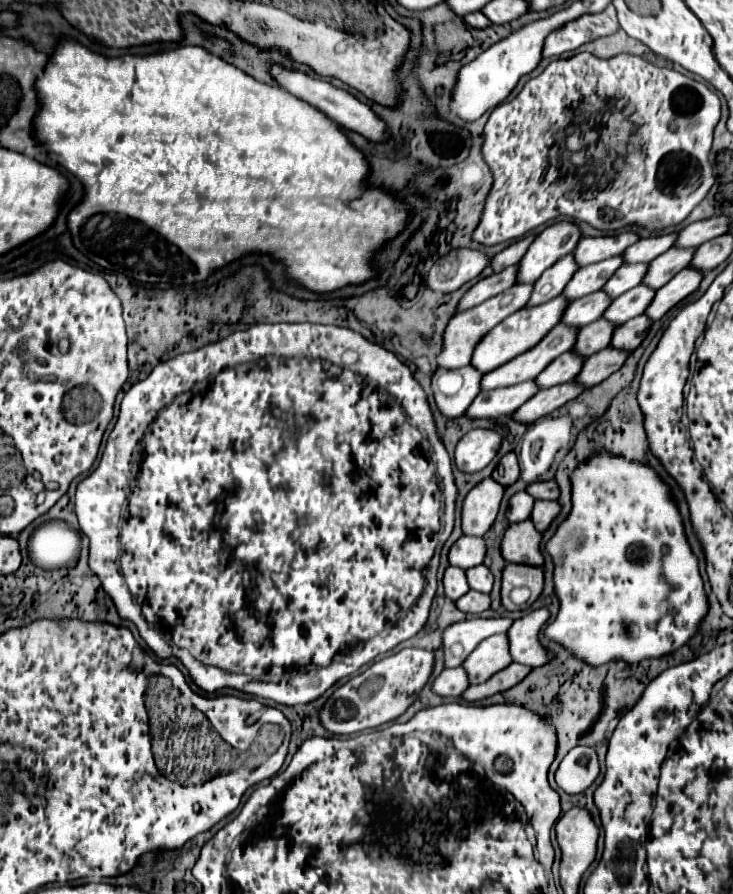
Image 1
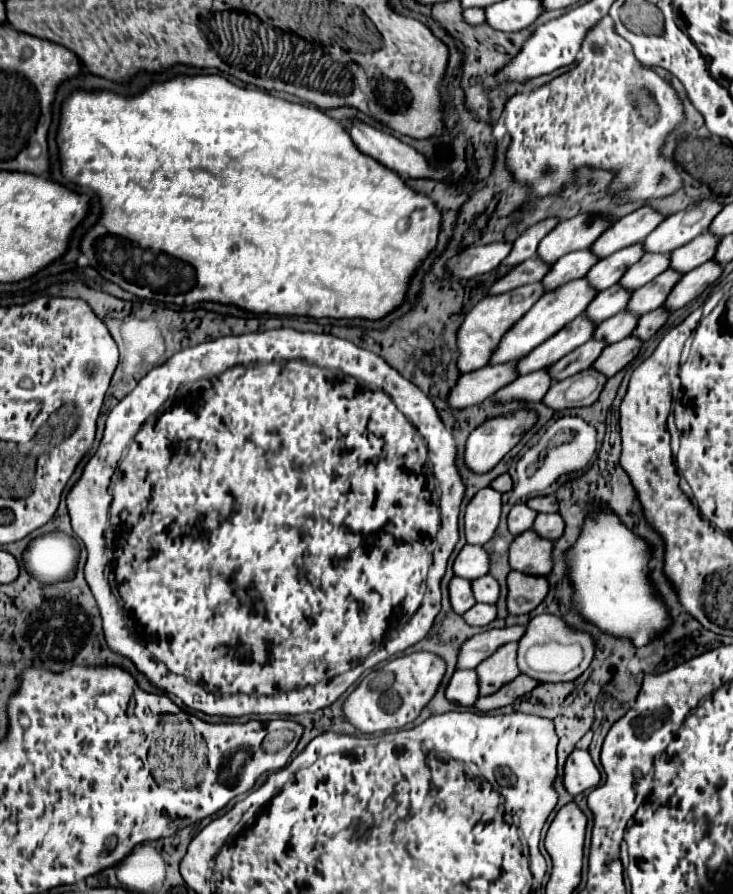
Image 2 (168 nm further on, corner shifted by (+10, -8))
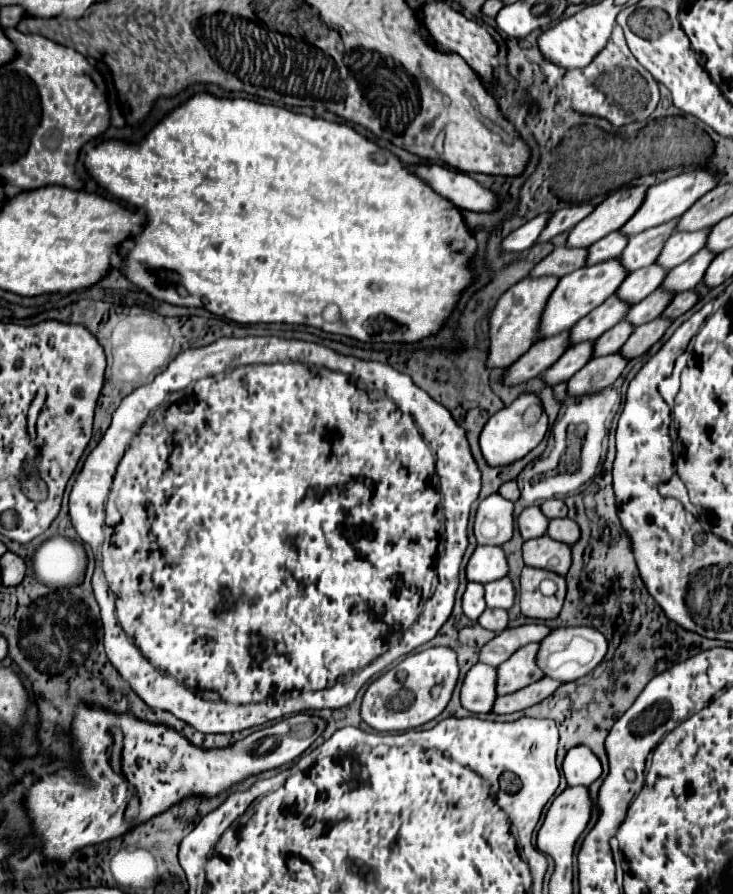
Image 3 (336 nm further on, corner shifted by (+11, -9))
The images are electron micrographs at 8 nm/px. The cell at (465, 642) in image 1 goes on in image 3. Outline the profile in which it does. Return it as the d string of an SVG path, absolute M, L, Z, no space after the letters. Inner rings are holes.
M523 624L519 628L507 628L499 632L487 646L481 648L479 662L485 662L489 666L499 666L501 662L509 660L509 654L515 654L519 646L525 646L529 642L541 642L545 634L549 634L551 628L543 624Z

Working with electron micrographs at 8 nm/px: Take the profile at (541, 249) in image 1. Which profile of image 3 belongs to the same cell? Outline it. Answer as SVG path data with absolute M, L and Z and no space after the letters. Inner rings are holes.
M647 186L621 188L615 194L611 194L593 210L593 214L589 214L575 228L571 228L567 246L589 248L593 242L625 226L625 220L629 220L641 208L645 194Z

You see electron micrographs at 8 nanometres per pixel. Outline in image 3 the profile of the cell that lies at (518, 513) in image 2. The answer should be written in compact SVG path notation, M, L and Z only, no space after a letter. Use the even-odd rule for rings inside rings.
M529 506L521 512L517 524L519 524L523 540L531 540L531 538L539 538L539 536L547 534L549 520L541 514L539 506Z

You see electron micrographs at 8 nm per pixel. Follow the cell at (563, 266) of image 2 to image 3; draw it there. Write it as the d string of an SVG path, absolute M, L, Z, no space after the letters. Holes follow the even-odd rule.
M617 230L617 232L611 232L609 236L601 238L599 242L595 242L593 246L589 246L589 266L591 264L599 264L599 262L605 262L609 258L617 258L621 254L621 250L625 248L625 242L629 238Z

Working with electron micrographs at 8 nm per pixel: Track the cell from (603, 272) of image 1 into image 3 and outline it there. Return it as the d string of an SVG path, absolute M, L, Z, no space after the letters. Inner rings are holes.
M677 218L631 236L627 248L619 256L623 266L629 272L633 272L637 268L653 264L657 260L657 254L661 254L661 246L665 246L665 242L675 232L675 228L677 228Z

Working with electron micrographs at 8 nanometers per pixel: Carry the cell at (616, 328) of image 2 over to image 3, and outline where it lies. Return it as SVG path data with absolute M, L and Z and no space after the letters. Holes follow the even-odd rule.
M657 288L645 300L633 304L629 314L625 316L625 320L629 320L633 326L641 326L645 322L651 322L663 314L663 310L669 306L669 300L673 300L673 298L675 298L675 292L665 290L665 288Z

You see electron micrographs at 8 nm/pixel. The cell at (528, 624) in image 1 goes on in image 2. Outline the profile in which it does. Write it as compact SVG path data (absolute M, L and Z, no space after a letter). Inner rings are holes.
M536 615L528 621L518 641L518 667L536 681L570 681L582 675L592 657L592 637L584 631L568 629L556 615Z

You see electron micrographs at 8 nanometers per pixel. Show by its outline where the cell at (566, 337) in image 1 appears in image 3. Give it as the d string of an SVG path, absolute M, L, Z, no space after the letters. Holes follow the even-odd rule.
M613 294L609 300L605 300L571 328L571 342L577 344L583 340L597 340L603 332L621 322L627 316L627 310L631 310L629 302L621 302L621 298Z

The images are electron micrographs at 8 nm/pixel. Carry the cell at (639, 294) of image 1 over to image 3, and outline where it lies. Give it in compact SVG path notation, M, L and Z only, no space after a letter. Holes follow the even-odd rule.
M705 248L699 250L687 262L675 266L661 286L669 288L673 292L685 292L685 290L695 288L697 284L703 282L705 268L709 268L709 264L713 262L713 258L715 258L715 254L711 250L705 250Z

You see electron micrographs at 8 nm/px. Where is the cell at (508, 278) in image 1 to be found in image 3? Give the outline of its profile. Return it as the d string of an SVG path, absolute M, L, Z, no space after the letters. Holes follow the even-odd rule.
M561 246L555 248L545 260L541 260L531 276L565 276L577 268L587 266L587 248L571 248L571 246Z

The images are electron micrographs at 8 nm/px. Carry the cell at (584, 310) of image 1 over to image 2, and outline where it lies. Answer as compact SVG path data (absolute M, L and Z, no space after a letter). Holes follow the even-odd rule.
M612 285L610 289L600 291L590 301L590 305L584 311L584 317L588 317L594 325L598 325L600 321L606 321L608 317L620 313L626 307L628 299L630 299L628 291L624 291L620 285Z

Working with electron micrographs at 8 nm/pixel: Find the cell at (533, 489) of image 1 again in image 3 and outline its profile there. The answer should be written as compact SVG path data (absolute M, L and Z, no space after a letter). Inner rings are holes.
M547 500L541 504L541 512L547 518L565 518L567 516L567 506L563 500Z

